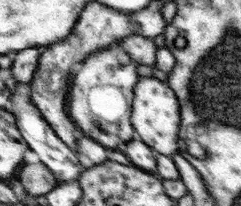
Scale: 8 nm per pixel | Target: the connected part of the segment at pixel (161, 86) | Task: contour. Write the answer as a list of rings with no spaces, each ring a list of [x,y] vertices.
[[[142,76],[134,93],[132,118],[140,139],[146,141],[158,154],[170,157],[172,154],[177,153],[181,113],[176,93],[170,89],[170,84],[167,81],[160,81],[160,79],[153,76]]]

